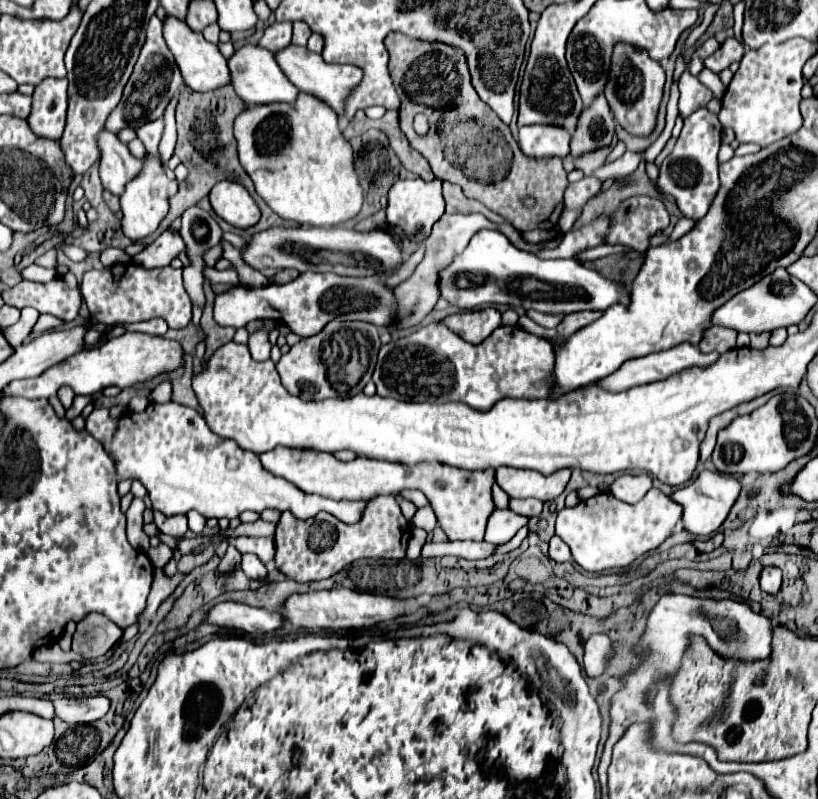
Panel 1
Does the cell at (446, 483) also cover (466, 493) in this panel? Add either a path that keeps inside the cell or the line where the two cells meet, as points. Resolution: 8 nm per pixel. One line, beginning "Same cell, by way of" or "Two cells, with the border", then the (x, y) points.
Same cell, by way of (453, 494)

